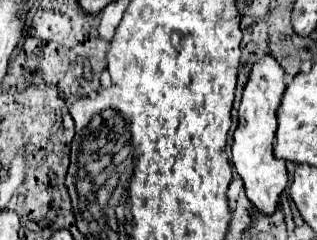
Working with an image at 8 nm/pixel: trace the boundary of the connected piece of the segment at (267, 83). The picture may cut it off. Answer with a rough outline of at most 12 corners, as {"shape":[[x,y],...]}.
{"shape":[[274,55],[242,91],[232,163],[266,215],[288,185],[274,157],[286,89]]}

